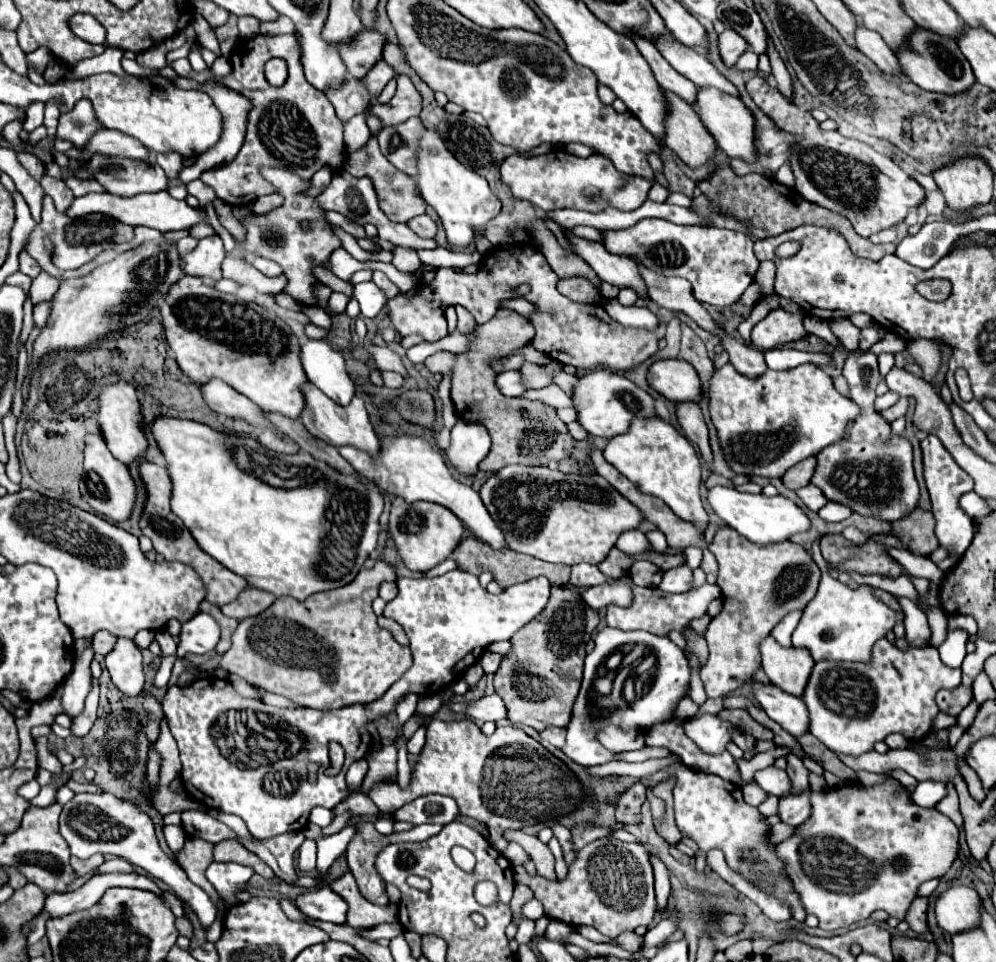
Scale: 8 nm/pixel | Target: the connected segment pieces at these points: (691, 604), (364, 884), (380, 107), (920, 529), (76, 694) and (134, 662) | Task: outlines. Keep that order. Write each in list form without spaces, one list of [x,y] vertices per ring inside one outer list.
[[[703,584],[701,588],[689,590],[679,594],[669,594],[659,588],[635,588],[635,600],[633,606],[629,608],[619,608],[619,606],[609,606],[607,608],[607,624],[613,628],[621,630],[647,630],[657,636],[665,636],[669,630],[685,630],[689,620],[699,618],[705,614],[707,604],[719,598],[719,586]]]
[[[357,822],[353,824],[357,834],[351,838],[346,851],[348,868],[353,872],[361,894],[379,906],[385,906],[389,902],[385,892],[385,882],[375,870],[375,854],[395,840],[403,840],[401,834],[383,836],[379,834],[371,822]]]
[[[409,76],[397,78],[397,92],[389,104],[375,102],[371,112],[381,120],[383,126],[393,126],[409,120],[411,116],[419,116],[421,112],[421,94],[409,80]]]
[[[921,508],[905,516],[901,522],[895,522],[893,528],[895,528],[895,536],[905,540],[913,554],[929,556],[939,546],[937,536],[933,532],[935,518],[931,512],[923,512]]]
[[[87,646],[83,650],[83,654],[75,660],[69,678],[65,680],[63,706],[65,706],[65,714],[69,718],[75,718],[77,714],[81,714],[83,702],[85,702],[89,690],[93,688],[93,676],[91,676],[91,668],[89,668],[91,660],[93,660],[93,648]]]
[[[117,638],[113,650],[105,656],[113,684],[125,696],[139,696],[143,690],[143,658],[141,650],[129,638]]]

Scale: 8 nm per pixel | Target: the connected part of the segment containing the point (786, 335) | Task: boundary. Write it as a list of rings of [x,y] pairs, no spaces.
[[[779,308],[769,312],[757,326],[753,326],[751,344],[759,350],[773,350],[787,342],[801,340],[803,336],[807,336],[803,316]]]

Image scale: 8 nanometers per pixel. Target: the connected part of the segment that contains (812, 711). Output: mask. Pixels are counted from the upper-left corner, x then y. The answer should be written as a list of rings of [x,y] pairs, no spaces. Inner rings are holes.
[[[881,638],[873,646],[873,656],[867,662],[837,662],[823,660],[817,662],[811,670],[809,682],[801,700],[809,710],[809,732],[821,740],[829,750],[859,756],[873,750],[875,742],[885,740],[891,732],[901,732],[907,740],[917,742],[931,732],[931,720],[939,714],[939,706],[935,704],[935,694],[943,688],[955,688],[961,684],[961,668],[949,668],[941,662],[935,646],[909,646],[907,650],[899,650],[889,640]]]

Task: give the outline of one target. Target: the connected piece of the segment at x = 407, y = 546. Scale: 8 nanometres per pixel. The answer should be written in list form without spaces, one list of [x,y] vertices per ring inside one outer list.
[[[395,498],[389,514],[389,532],[397,546],[397,554],[411,572],[425,572],[449,558],[463,538],[463,522],[445,506],[433,502],[405,502]]]

